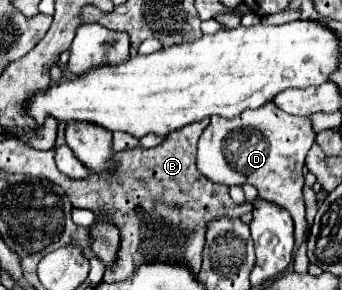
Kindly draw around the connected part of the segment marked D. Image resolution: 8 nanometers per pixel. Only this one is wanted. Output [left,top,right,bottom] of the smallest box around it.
[197,103,315,251]

